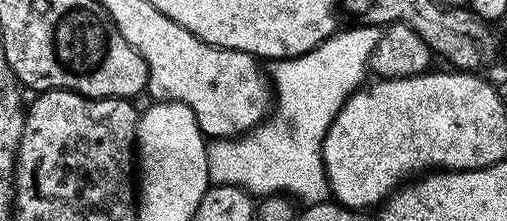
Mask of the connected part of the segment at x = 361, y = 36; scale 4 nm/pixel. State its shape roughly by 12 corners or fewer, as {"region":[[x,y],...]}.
{"region":[[341,29],[274,64],[259,126],[207,143],[207,178],[322,203],[323,138],[382,35]]}

